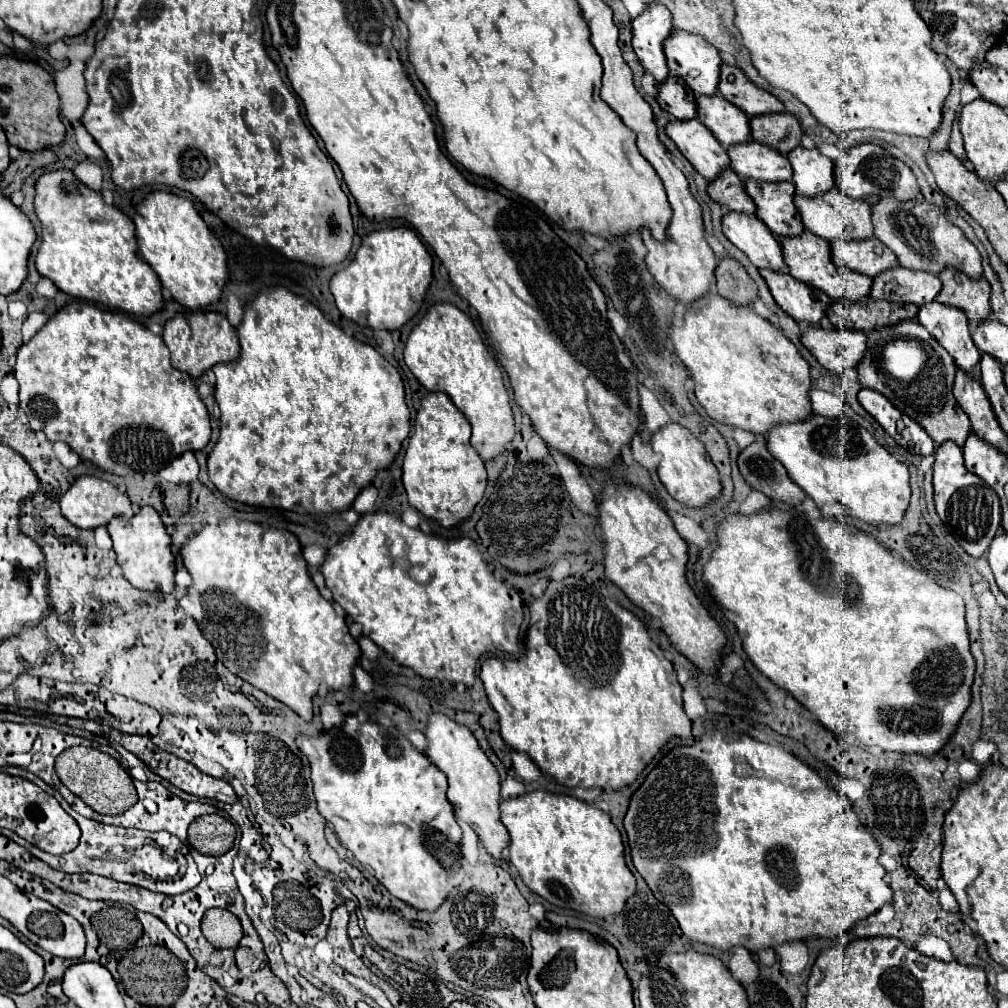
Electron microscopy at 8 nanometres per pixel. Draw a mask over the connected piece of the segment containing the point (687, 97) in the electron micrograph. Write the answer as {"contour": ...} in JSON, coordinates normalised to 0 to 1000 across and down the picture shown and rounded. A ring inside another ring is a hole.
{"contour":[[[662,76],[652,88],[652,102],[656,108],[666,112],[670,118],[688,118],[689,116],[689,94],[682,82],[674,76]]]}

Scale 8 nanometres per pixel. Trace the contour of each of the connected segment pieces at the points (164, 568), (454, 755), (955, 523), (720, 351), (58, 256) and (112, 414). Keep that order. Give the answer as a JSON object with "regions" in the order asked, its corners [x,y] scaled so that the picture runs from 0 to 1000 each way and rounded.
{"regions":[[[[140,503],[130,515],[114,513],[106,521],[112,535],[112,545],[116,549],[116,559],[122,564],[122,572],[136,584],[170,588],[174,584],[174,553],[170,549],[170,533],[158,509],[152,503]]],[[[428,709],[424,723],[424,751],[428,757],[436,761],[443,769],[445,783],[443,793],[451,803],[451,811],[461,814],[477,832],[479,840],[489,852],[499,852],[499,844],[505,838],[505,826],[497,816],[495,811],[495,797],[497,793],[497,777],[491,759],[483,753],[483,749],[473,739],[473,733],[461,719],[453,719],[451,715],[443,713],[441,709]]],[[[934,439],[928,445],[928,463],[926,463],[926,483],[928,483],[928,501],[934,517],[939,521],[943,531],[955,541],[955,545],[973,553],[987,529],[993,525],[993,499],[989,489],[975,479],[967,469],[959,467],[955,461],[955,449],[949,439]]],[[[705,289],[697,297],[691,297],[680,309],[678,324],[666,324],[664,332],[672,354],[686,368],[691,398],[711,420],[725,422],[747,432],[761,432],[763,426],[773,420],[797,418],[807,412],[803,398],[807,378],[803,360],[793,352],[791,344],[771,324],[755,316],[747,307],[729,305],[721,297],[715,297],[715,293]]],[[[68,168],[51,170],[37,180],[35,209],[43,221],[43,241],[35,265],[63,291],[128,313],[154,313],[162,307],[160,279],[136,251],[132,217],[106,203],[100,191],[82,184]]],[[[68,301],[64,303],[61,309],[57,309],[47,322],[29,338],[23,340],[17,348],[17,358],[15,358],[15,374],[19,378],[19,404],[25,408],[27,416],[29,416],[29,426],[31,428],[41,428],[47,432],[49,438],[63,438],[66,439],[80,455],[90,457],[92,461],[96,461],[98,465],[112,469],[112,471],[120,471],[120,473],[132,473],[132,471],[154,471],[158,469],[164,461],[168,461],[172,457],[172,453],[184,449],[184,447],[197,447],[207,439],[209,434],[209,422],[207,422],[207,410],[203,400],[197,396],[195,386],[189,378],[189,374],[182,368],[174,368],[168,360],[168,346],[164,344],[162,336],[158,332],[152,332],[146,324],[142,324],[140,320],[136,320],[134,316],[130,316],[124,311],[118,309],[104,309],[98,307],[96,303],[90,301]]]]}

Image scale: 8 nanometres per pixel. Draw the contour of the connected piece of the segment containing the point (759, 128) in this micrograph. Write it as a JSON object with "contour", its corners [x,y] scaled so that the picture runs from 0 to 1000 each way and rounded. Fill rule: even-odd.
{"contour":[[[781,110],[769,114],[745,116],[745,136],[753,142],[765,144],[773,152],[781,154],[787,146],[795,144],[795,124],[793,118]]]}

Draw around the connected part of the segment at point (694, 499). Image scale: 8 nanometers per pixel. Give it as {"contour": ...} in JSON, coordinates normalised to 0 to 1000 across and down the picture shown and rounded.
{"contour":[[[666,420],[664,424],[656,426],[646,434],[648,447],[656,451],[654,459],[654,475],[664,487],[664,491],[682,501],[682,503],[699,503],[701,499],[709,497],[715,491],[715,479],[713,479],[713,467],[705,459],[699,443],[695,438],[691,438],[684,426]]]}

